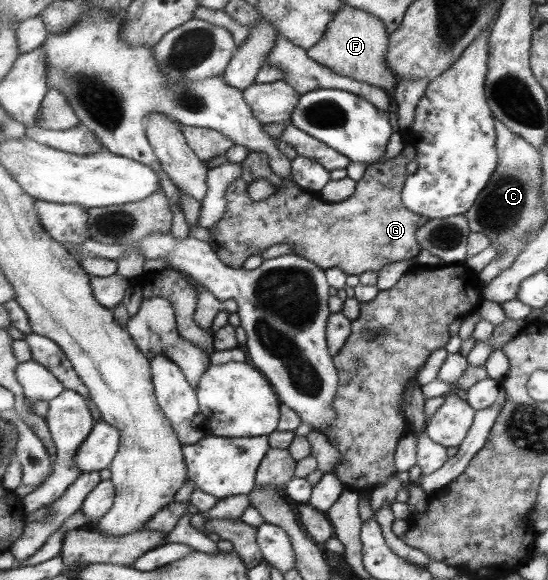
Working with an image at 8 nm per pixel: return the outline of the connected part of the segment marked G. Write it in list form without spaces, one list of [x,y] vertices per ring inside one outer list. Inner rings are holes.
[[[406,143],[394,158],[367,165],[360,180],[355,184],[354,192],[346,200],[330,203],[323,201],[315,192],[300,188],[289,176],[282,177],[274,173],[269,167],[269,157],[263,152],[250,151],[239,163],[239,177],[229,184],[223,194],[226,199],[226,210],[223,211],[222,218],[208,228],[208,244],[222,264],[232,269],[242,267],[249,256],[261,254],[265,248],[277,244],[290,245],[296,256],[305,257],[321,268],[338,268],[346,275],[355,276],[364,272],[378,273],[378,270],[392,262],[414,259],[422,249],[417,241],[417,230],[429,222],[425,216],[418,216],[418,213],[407,209],[401,201],[401,192],[416,154],[417,149]],[[258,179],[273,184],[275,191],[264,200],[252,202],[246,196],[246,186]]]

